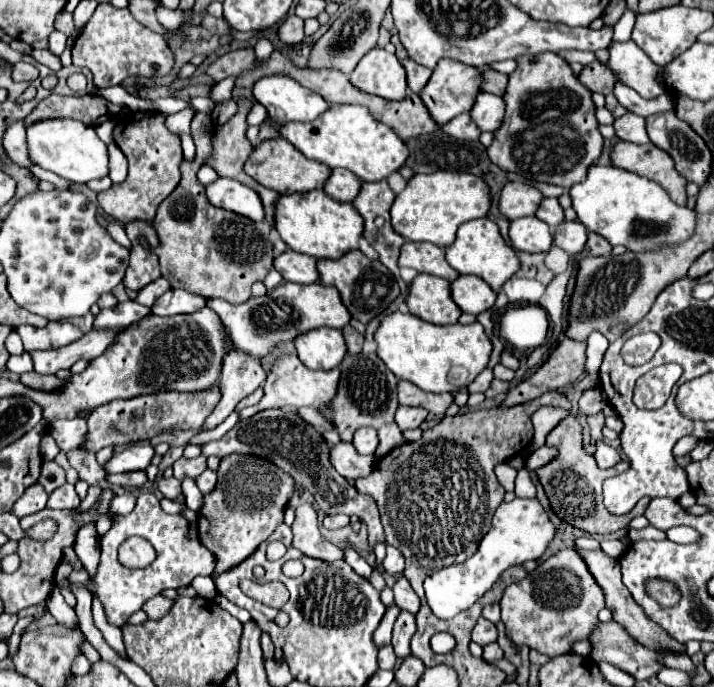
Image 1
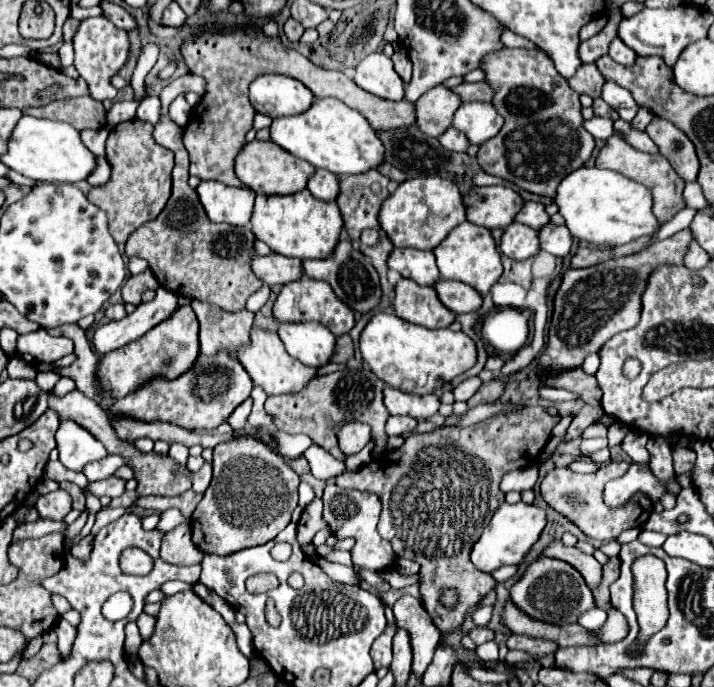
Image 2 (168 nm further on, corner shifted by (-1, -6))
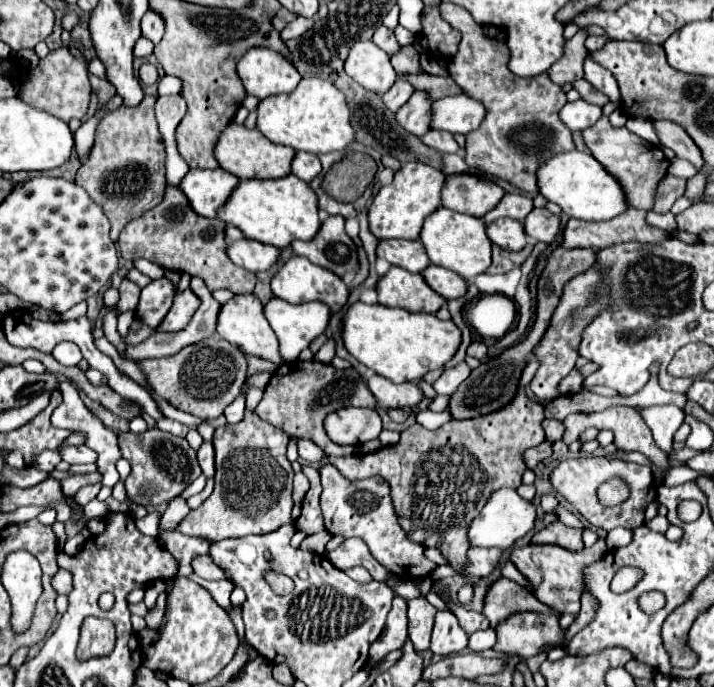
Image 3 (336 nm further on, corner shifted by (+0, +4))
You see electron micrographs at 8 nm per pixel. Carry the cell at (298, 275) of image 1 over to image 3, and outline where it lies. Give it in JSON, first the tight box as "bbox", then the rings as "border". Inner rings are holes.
{"bbox":[227,239,281,271],"border":[[[241,239],[241,241],[231,241],[227,249],[231,261],[247,271],[267,271],[271,269],[277,261],[281,251],[273,245],[257,243],[253,239]]]}

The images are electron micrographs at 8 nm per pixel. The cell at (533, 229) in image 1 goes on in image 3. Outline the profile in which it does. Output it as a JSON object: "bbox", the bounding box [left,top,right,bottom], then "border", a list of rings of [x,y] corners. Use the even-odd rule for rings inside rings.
{"bbox":[487,219,527,251],"border":[[[497,219],[487,227],[487,237],[501,249],[521,251],[527,245],[527,233],[517,219]]]}

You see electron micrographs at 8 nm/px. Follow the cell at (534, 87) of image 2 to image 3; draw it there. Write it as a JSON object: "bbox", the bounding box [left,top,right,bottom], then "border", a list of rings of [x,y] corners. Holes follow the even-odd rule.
{"bbox":[441,3,575,195],"border":[[[441,3],[441,17],[445,17],[445,21],[449,21],[463,35],[463,39],[459,43],[459,51],[453,57],[453,61],[449,63],[451,77],[457,81],[457,85],[461,85],[465,89],[465,95],[485,103],[485,107],[487,107],[487,117],[481,123],[481,127],[477,131],[473,131],[473,133],[467,133],[465,163],[471,169],[479,169],[479,171],[483,171],[487,175],[495,175],[495,177],[507,179],[515,187],[537,195],[537,167],[543,161],[551,159],[553,155],[567,153],[567,151],[575,149],[573,133],[569,131],[569,127],[559,117],[559,111],[567,103],[563,87],[553,83],[549,73],[539,73],[539,75],[533,75],[533,77],[515,75],[509,69],[511,55],[509,55],[507,41],[501,41],[501,39],[497,41],[497,39],[485,37],[481,27],[473,21],[471,13],[465,11],[463,7],[453,5],[453,3]]]}

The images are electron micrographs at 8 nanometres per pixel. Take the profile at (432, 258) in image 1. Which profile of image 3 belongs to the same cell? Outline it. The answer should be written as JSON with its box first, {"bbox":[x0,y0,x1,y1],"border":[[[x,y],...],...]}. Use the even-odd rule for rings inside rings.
{"bbox":[377,239,431,273],"border":[[[383,239],[383,241],[379,241],[377,257],[383,257],[391,265],[403,267],[403,269],[407,269],[411,273],[421,273],[427,265],[431,265],[421,241]]]}

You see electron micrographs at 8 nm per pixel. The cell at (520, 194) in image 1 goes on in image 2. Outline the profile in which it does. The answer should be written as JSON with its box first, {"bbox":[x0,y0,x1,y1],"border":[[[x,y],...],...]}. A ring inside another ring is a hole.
{"bbox":[462,187,522,229],"border":[[[474,187],[462,195],[466,207],[466,221],[486,229],[508,227],[522,207],[522,199],[510,187]]]}

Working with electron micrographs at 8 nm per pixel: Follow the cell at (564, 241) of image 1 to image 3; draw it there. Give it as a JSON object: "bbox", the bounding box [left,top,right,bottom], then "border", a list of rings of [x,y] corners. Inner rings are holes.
{"bbox":[525,209,561,243],"border":[[[533,209],[529,213],[529,217],[525,219],[525,231],[529,237],[533,237],[535,241],[543,241],[543,243],[553,243],[555,237],[561,231],[561,217],[553,215],[549,209]]]}

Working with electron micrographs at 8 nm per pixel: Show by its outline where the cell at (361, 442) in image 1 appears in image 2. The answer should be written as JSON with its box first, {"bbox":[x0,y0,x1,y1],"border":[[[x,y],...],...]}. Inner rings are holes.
{"bbox":[338,423,372,455],"border":[[[346,423],[342,431],[338,431],[338,447],[344,455],[354,455],[368,445],[372,439],[370,427],[366,423]]]}

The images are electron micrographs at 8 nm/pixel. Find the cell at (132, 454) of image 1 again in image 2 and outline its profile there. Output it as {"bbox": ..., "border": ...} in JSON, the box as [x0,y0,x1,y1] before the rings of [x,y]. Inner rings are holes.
{"bbox":[82,455,126,481],"border":[[[108,455],[108,457],[102,459],[102,461],[96,461],[96,463],[86,465],[86,467],[82,469],[82,473],[88,477],[88,481],[102,481],[102,479],[112,477],[112,473],[114,473],[118,467],[122,467],[122,465],[126,465],[122,457],[118,457],[118,455]]]}

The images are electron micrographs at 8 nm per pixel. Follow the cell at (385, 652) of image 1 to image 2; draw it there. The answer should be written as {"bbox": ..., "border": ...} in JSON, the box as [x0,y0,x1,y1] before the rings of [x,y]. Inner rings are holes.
{"bbox":[372,625,398,667],"border":[[[388,625],[386,631],[374,641],[372,647],[372,659],[374,659],[374,667],[390,667],[392,663],[392,639],[394,639],[394,631],[398,627],[396,625]]]}

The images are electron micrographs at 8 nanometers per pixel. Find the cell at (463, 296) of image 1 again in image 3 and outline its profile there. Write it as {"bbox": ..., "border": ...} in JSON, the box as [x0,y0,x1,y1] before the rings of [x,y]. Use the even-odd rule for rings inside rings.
{"bbox":[423,265,467,299],"border":[[[429,265],[423,271],[423,277],[429,283],[429,287],[435,289],[445,299],[459,299],[459,297],[463,297],[467,293],[467,281],[461,279],[461,275],[449,271],[449,269]]]}

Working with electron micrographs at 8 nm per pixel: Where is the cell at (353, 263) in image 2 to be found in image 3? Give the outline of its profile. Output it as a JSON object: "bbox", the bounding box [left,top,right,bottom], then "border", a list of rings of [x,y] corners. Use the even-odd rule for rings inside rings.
{"bbox":[293,217,359,277],"border":[[[329,217],[323,221],[313,241],[293,241],[293,253],[307,257],[311,263],[333,271],[337,277],[359,269],[357,245],[345,231],[343,217]]]}

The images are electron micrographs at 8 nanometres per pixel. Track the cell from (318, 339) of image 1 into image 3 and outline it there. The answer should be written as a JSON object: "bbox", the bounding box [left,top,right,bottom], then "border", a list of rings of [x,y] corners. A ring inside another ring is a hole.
{"bbox":[265,297,329,361],"border":[[[273,297],[265,305],[265,317],[279,339],[279,349],[285,361],[295,361],[299,353],[327,329],[329,307],[319,301],[291,305]]]}

